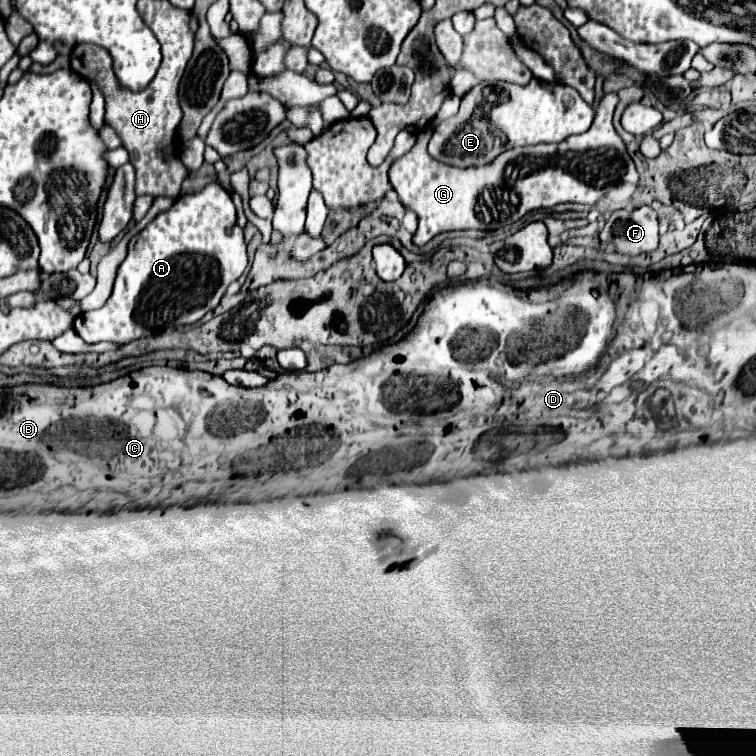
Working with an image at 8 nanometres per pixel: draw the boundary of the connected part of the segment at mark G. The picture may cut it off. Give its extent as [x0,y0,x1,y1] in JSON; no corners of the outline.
[389,92,639,246]

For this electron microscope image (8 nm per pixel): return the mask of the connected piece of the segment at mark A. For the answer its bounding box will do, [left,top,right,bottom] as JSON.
[75,184,247,344]

